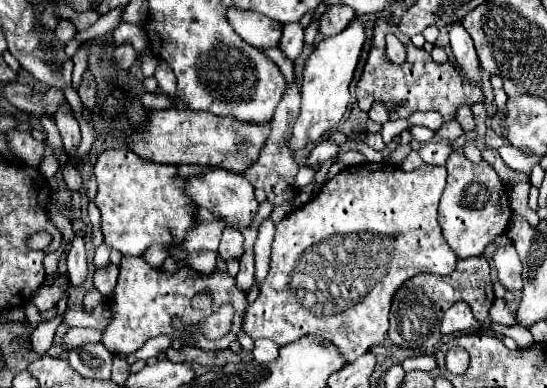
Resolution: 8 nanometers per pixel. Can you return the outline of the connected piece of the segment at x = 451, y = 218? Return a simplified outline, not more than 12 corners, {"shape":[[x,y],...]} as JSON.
{"shape":[[455,151],[439,225],[459,259],[479,257],[512,218],[489,163]]}

